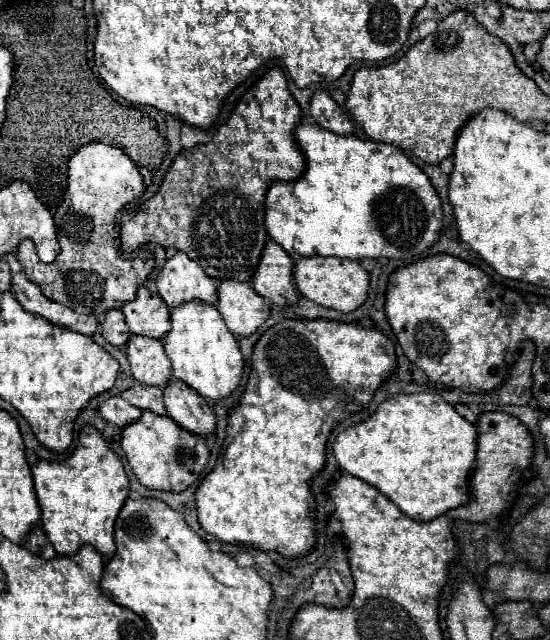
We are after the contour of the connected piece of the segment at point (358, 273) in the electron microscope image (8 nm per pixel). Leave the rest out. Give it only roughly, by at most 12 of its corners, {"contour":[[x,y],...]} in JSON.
{"contour":[[298,258],[304,298],[338,312],[366,302],[370,276],[344,258]]}

